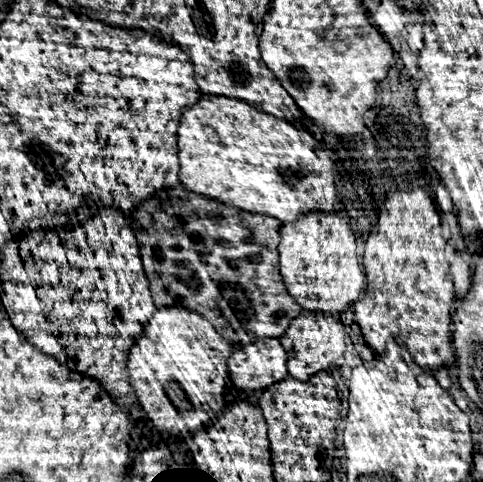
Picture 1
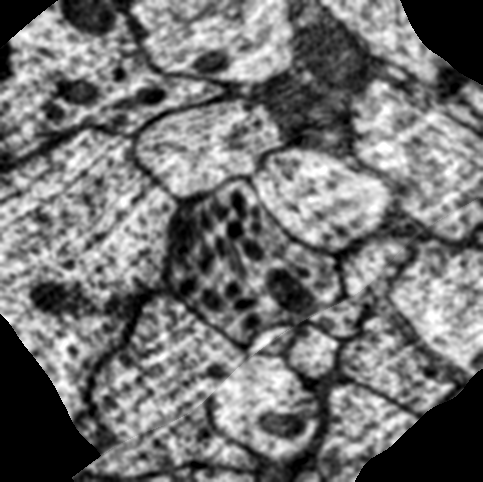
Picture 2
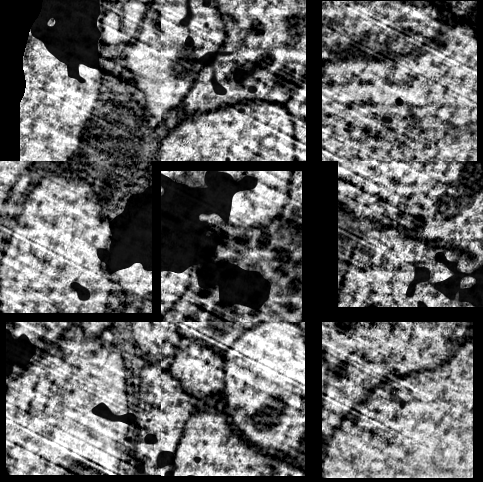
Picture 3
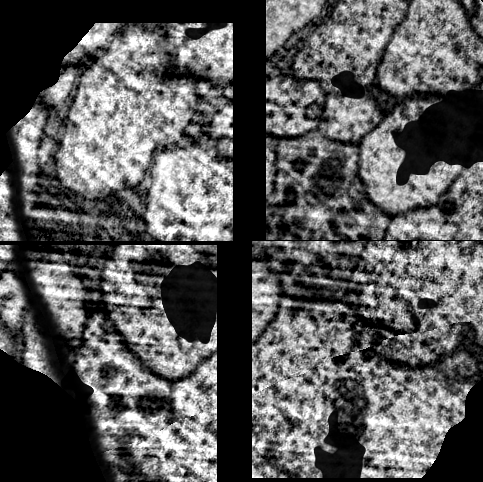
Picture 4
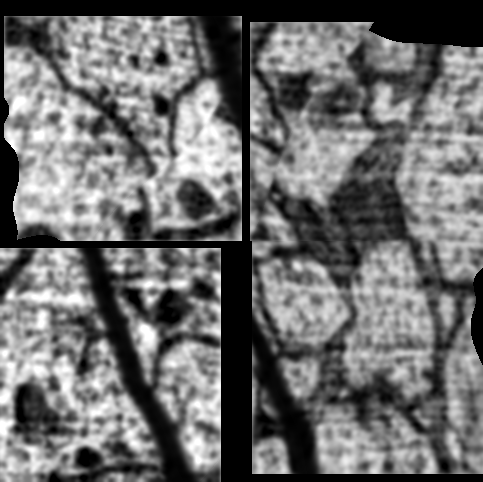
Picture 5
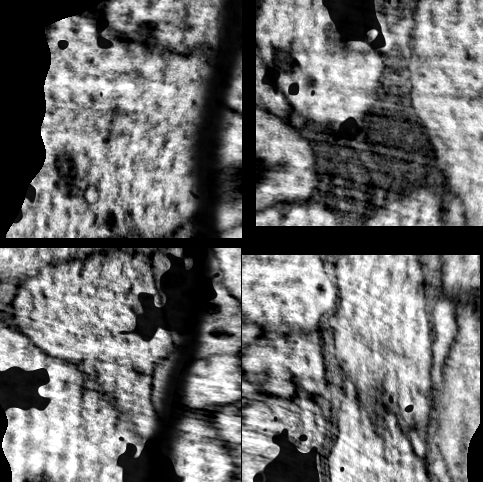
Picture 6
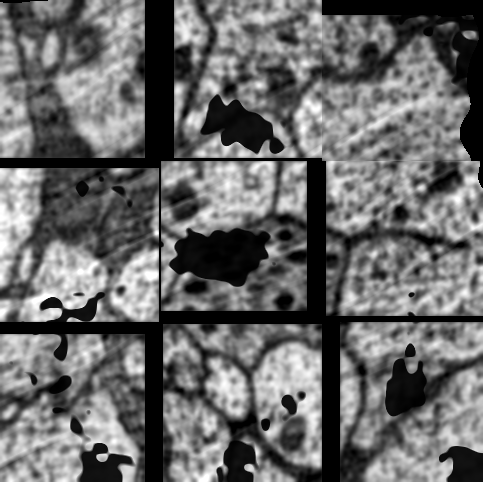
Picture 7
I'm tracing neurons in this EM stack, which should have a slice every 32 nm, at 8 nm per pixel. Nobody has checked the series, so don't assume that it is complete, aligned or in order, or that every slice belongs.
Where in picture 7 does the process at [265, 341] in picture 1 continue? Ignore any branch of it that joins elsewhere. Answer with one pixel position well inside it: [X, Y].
[229, 389]

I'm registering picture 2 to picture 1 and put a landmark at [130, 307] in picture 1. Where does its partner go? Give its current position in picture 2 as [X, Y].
[220, 359]

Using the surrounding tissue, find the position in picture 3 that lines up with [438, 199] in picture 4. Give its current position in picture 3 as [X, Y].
[326, 372]

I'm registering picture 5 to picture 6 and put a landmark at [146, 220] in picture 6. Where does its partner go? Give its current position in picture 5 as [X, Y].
[149, 451]

